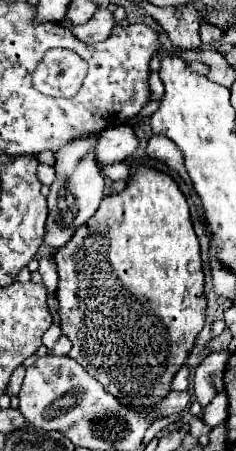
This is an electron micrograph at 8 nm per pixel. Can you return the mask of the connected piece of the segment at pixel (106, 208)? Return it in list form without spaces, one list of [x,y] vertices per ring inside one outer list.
[[[140,165],[122,192],[107,195],[102,199],[96,215],[88,223],[84,223],[84,227],[78,227],[76,235],[72,235],[72,239],[68,243],[64,243],[64,247],[60,247],[60,251],[56,251],[54,261],[58,265],[58,275],[60,275],[58,291],[56,291],[58,303],[60,303],[60,327],[62,327],[62,335],[72,341],[72,349],[70,349],[68,357],[76,359],[92,377],[96,377],[96,381],[102,383],[102,387],[110,395],[116,395],[116,399],[124,401],[126,407],[132,407],[136,411],[148,411],[152,405],[160,403],[160,399],[164,399],[164,395],[168,395],[172,391],[170,389],[172,379],[178,373],[178,369],[184,365],[184,361],[186,361],[188,353],[192,351],[194,341],[206,321],[206,297],[204,297],[204,273],[202,273],[200,245],[198,245],[198,237],[192,229],[186,197],[182,195],[182,191],[174,183],[174,179],[168,177],[166,173],[160,173],[156,169],[148,169],[148,167]]]

